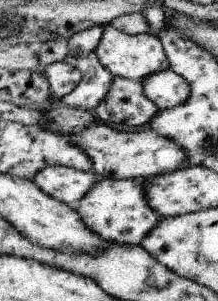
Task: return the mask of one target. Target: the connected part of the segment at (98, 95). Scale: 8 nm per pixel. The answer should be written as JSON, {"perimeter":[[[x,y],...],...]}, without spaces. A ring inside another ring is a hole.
{"perimeter":[[[94,52],[86,56],[90,60],[88,71],[83,74],[75,89],[63,96],[60,101],[71,108],[94,111],[110,91],[114,76],[100,65]]]}

